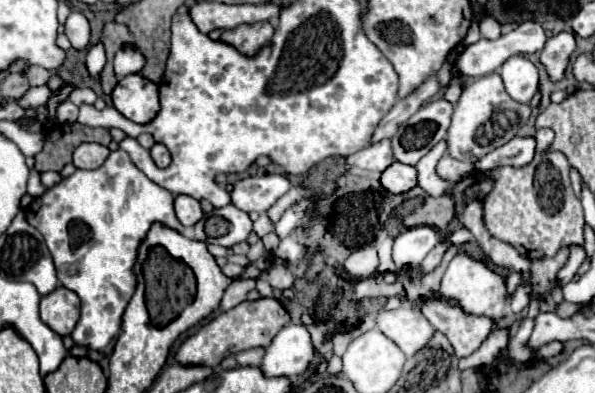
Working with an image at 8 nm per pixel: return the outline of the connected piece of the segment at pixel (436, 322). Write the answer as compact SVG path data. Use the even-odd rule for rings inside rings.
M437 297L425 299L421 313L437 331L447 335L457 357L469 357L473 351L477 351L495 325L495 319L491 317L467 313L459 305L451 307Z

